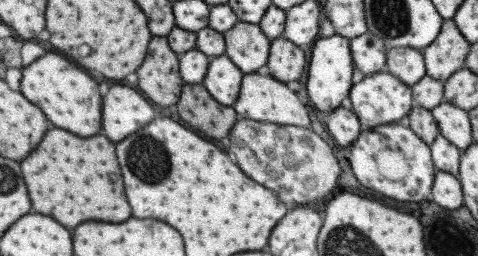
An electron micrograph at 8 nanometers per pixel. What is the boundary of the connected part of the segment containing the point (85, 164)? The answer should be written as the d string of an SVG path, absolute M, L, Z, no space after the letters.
M49 129L19 167L31 199L31 211L53 215L53 219L67 229L93 219L121 223L129 217L129 205L123 195L113 143L103 135L85 139L61 129Z

